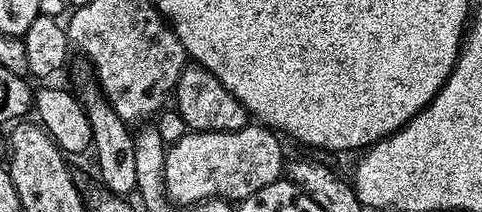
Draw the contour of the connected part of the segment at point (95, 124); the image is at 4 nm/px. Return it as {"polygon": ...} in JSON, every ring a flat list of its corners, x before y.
{"polygon":[[83,64,77,70,75,94,90,120,91,155,93,154,94,160,97,161,97,174,101,177,100,185,111,194,132,195,137,189,134,131,115,113,109,101,105,99,104,92,97,85,94,71]]}

